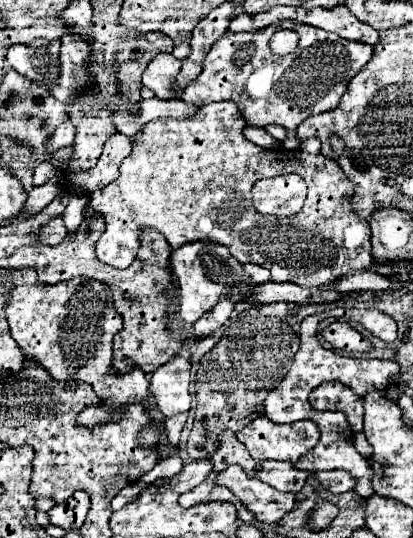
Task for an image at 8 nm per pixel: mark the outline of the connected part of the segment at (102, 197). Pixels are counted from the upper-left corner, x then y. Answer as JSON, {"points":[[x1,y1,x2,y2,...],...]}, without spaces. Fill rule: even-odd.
{"points":[[232,102,204,104,186,120,158,118,144,124,134,136,132,154,120,164,118,180,90,196,92,208,102,212,106,220,106,232,96,244,98,260,114,268,128,268,140,248,140,234,146,228,154,228,162,232,172,248,180,248,196,240,216,242,226,246,240,264,254,262,268,268,274,282,294,282,302,288,326,288,348,272,370,270,374,262,370,226,366,220,350,212,348,200,354,194,354,186,346,180,340,166,322,154,312,156,302,150,264,150,244,138,244,126,246,122],[290,172,300,174,308,184,306,206,302,212,290,218,258,214,252,206,252,184,260,178]]}

